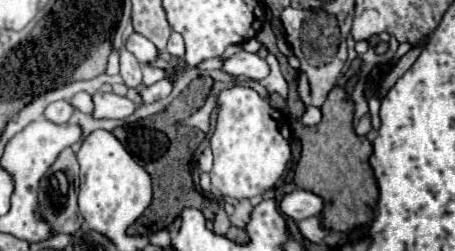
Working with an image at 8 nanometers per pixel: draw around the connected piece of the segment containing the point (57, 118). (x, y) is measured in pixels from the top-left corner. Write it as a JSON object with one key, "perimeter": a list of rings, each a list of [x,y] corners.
{"perimeter":[[[55,101],[51,105],[47,105],[45,109],[45,119],[57,123],[57,125],[65,125],[69,121],[73,113],[73,107],[67,103],[67,101]]]}

